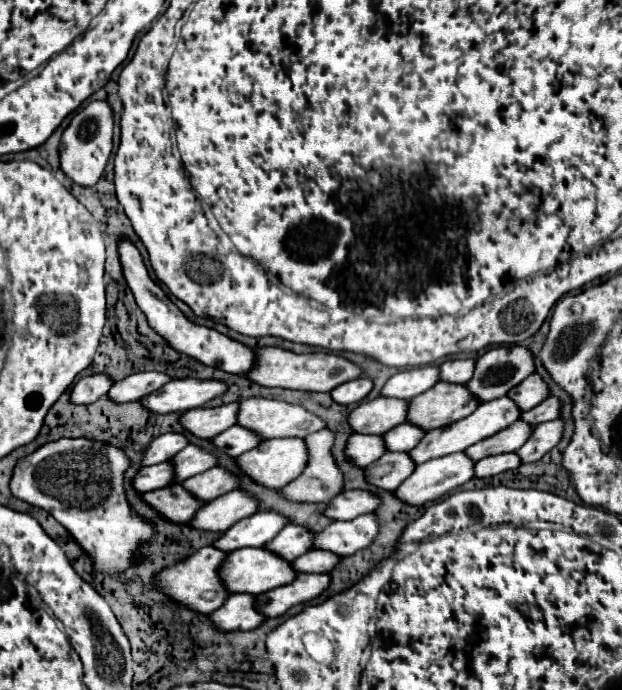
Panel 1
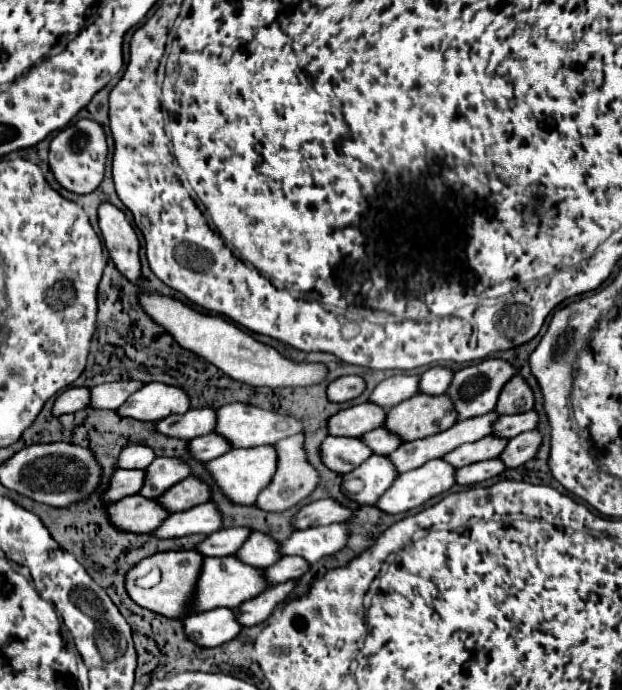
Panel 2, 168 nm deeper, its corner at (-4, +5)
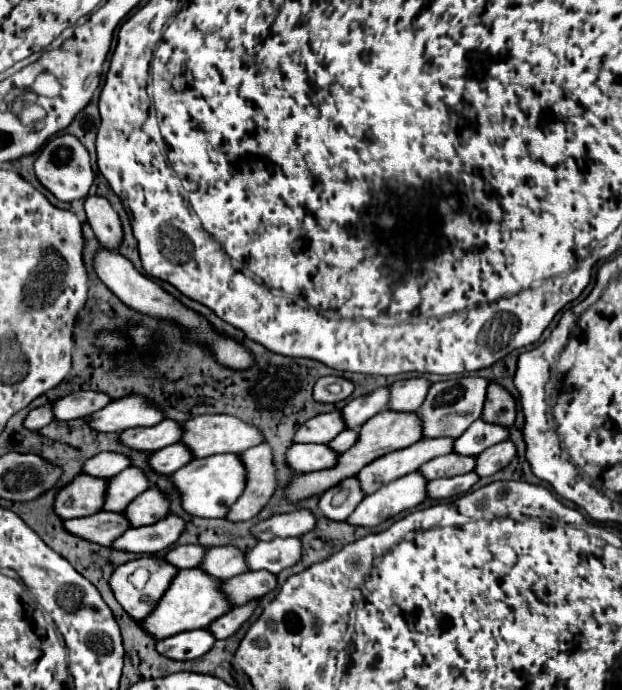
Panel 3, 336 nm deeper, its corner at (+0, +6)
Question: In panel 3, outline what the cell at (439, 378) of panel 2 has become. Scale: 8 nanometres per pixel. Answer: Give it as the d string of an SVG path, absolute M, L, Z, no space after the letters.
M410 378L410 380L396 380L388 386L388 410L392 412L416 412L416 406L424 400L430 382L424 378Z

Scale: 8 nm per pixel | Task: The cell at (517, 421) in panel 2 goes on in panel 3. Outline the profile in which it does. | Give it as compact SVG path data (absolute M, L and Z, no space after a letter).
M476 420L470 426L470 430L466 430L458 440L454 440L452 452L462 456L476 456L482 450L506 438L508 438L508 430L500 430L500 426L488 426L488 422Z

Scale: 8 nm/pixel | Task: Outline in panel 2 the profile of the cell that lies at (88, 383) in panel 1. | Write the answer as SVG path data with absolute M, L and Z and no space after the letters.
M72 387L66 389L54 403L54 415L76 413L90 405L90 389L88 387Z

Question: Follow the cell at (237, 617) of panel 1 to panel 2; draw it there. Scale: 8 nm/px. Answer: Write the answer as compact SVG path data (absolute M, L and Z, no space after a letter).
M216 607L212 611L194 613L184 619L184 631L190 639L196 639L202 647L216 647L240 633L242 625L238 623L236 611L228 607Z

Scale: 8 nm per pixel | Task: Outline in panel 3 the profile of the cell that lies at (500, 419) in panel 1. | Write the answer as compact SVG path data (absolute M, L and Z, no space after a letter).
M432 438L432 442L420 440L404 450L384 454L384 458L378 458L376 462L370 462L368 466L364 466L364 470L360 470L360 490L364 492L364 496L370 496L384 484L418 470L424 462L452 452L452 444L452 438Z

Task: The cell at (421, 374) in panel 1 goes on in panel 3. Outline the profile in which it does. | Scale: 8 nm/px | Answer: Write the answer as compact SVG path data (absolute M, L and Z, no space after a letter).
M384 388L374 390L366 396L354 398L350 400L342 410L342 422L348 430L354 430L356 426L362 426L364 422L368 422L374 414L384 410Z

